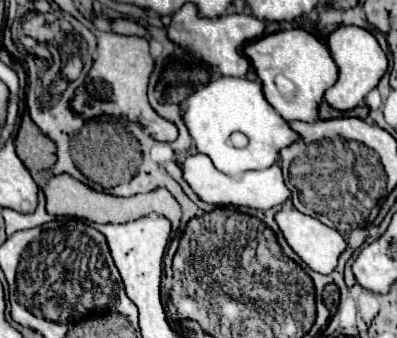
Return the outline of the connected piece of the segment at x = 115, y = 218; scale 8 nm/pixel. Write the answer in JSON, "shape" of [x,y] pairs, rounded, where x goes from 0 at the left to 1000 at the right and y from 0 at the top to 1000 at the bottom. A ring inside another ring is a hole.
{"shape":[[[151,512],[151,518],[126,524],[121,541],[116,541],[116,553],[106,565],[111,565],[111,583],[116,583],[116,624],[126,636],[202,642],[202,648],[222,648],[232,660],[322,660],[322,654],[358,648],[358,642],[368,642],[378,630],[393,630],[393,636],[418,642],[433,660],[433,678],[448,683],[453,642],[458,642],[458,618],[453,618],[448,595],[413,553],[388,559],[378,571],[332,577],[332,583],[292,583],[292,577],[277,577],[277,571],[237,565],[217,541],[186,530],[181,518]]]}

